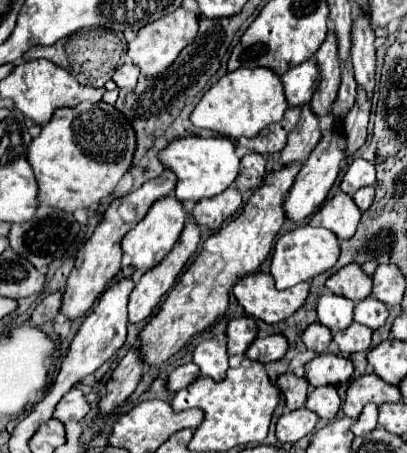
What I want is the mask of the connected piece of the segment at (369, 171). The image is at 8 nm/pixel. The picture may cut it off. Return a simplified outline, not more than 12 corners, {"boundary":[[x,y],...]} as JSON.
{"boundary":[[357,158],[341,180],[341,190],[355,194],[375,184],[375,166]]}

